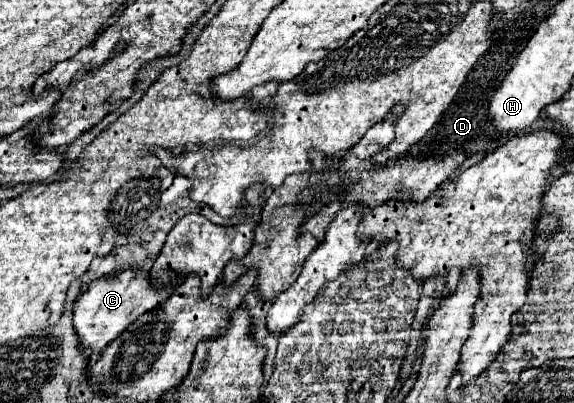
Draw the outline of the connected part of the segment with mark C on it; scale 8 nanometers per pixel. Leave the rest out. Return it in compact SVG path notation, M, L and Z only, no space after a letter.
M122 270L116 278L94 280L88 292L80 294L74 302L74 330L78 338L78 350L92 354L104 352L106 346L128 328L138 316L152 310L168 298L168 292L162 286L152 286L148 274L136 276L134 270Z

